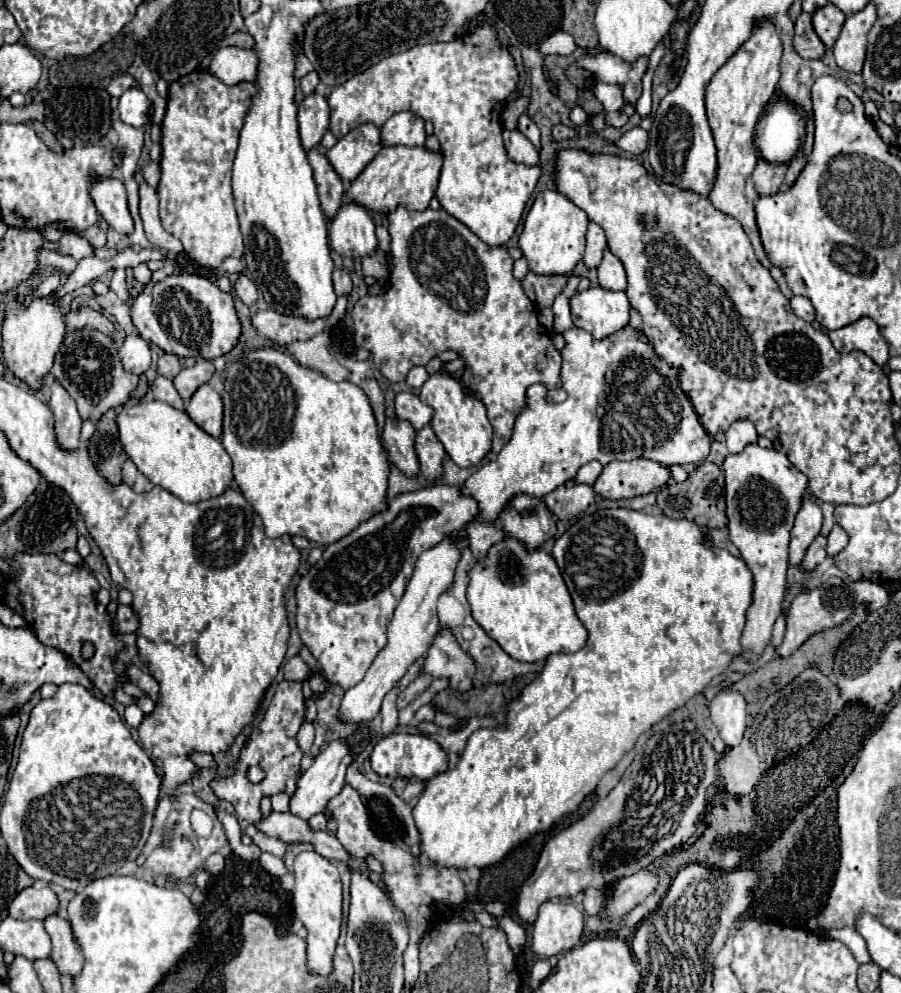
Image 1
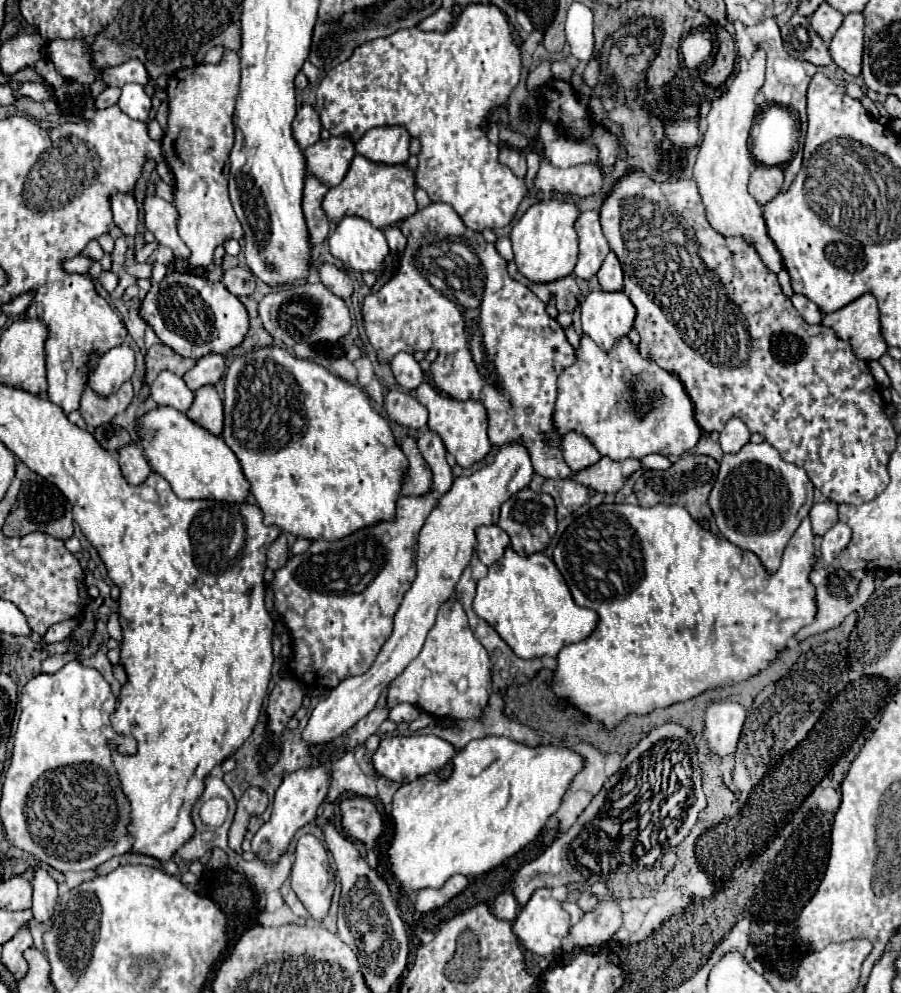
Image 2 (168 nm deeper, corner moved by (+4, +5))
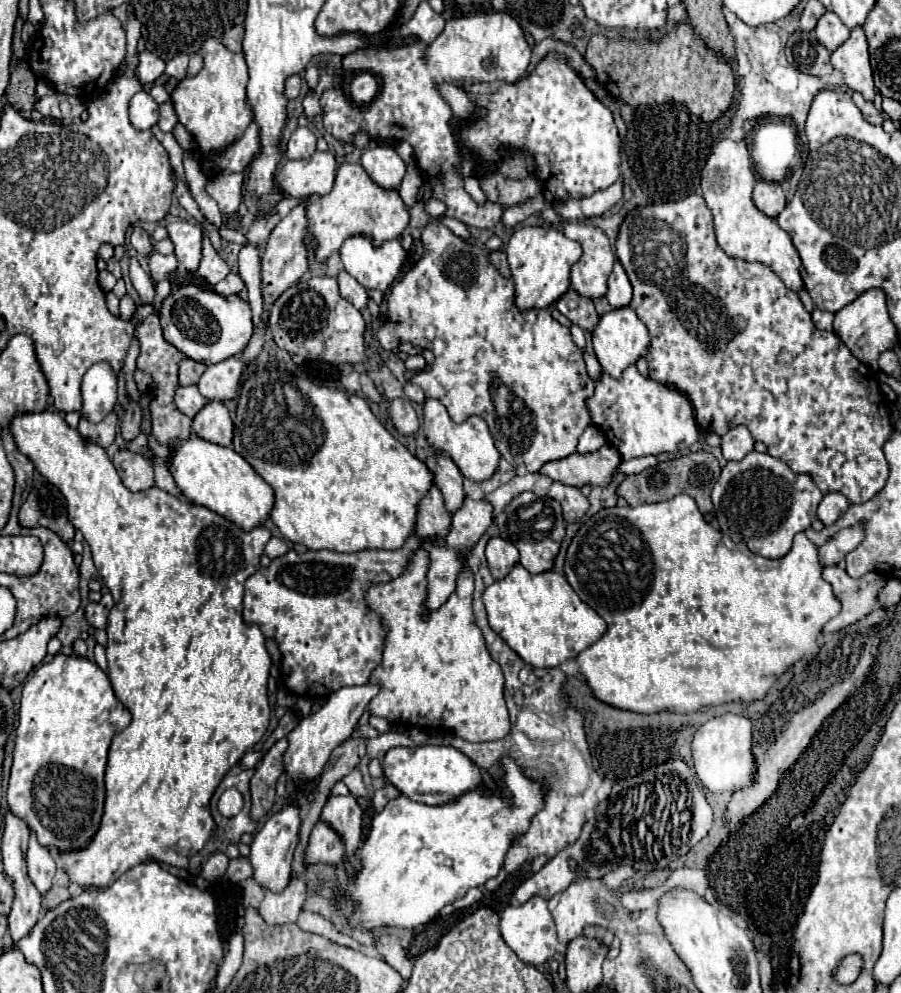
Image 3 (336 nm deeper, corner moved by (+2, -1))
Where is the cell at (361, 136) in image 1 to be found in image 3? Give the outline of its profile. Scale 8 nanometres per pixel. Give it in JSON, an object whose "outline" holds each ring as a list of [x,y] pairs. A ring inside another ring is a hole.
{"outline":[[[315,152],[307,160],[287,160],[275,178],[275,186],[287,196],[329,194],[335,182],[335,154]]]}

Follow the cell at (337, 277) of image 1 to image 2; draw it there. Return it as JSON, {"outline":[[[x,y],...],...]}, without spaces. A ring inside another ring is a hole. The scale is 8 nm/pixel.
{"outline":[[[323,264],[319,268],[319,278],[325,288],[329,288],[339,298],[349,298],[353,294],[353,280],[333,264]]]}

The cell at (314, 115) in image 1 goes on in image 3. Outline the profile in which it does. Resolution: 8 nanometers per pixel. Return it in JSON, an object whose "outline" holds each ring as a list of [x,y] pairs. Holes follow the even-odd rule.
{"outline":[[[297,128],[289,142],[287,142],[287,150],[285,150],[285,158],[287,160],[299,160],[299,158],[309,158],[315,152],[315,134],[309,128]]]}

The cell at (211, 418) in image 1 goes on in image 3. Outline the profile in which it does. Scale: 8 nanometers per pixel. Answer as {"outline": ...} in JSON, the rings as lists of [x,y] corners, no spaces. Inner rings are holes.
{"outline":[[[207,402],[207,406],[193,418],[193,432],[219,446],[231,446],[233,422],[223,402]]]}

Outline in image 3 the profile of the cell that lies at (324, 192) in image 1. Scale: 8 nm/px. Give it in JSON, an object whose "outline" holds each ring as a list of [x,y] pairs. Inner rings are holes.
{"outline":[[[297,206],[291,210],[287,218],[283,218],[273,232],[269,234],[269,240],[261,252],[261,290],[263,290],[263,322],[267,324],[269,308],[273,302],[293,284],[301,280],[301,276],[307,272],[307,250],[303,244],[303,238],[307,234],[307,218],[305,218],[307,206]]]}

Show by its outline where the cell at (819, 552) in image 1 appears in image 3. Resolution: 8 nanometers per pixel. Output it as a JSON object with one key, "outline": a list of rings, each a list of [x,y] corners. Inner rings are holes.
{"outline":[[[831,492],[831,494],[823,496],[823,500],[819,504],[819,510],[817,510],[817,518],[825,526],[831,526],[833,522],[837,522],[837,518],[841,518],[845,514],[847,508],[849,508],[847,496],[839,494],[839,492]]]}

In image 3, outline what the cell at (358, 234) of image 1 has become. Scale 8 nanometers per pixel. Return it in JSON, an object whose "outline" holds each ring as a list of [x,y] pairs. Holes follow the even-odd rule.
{"outline":[[[351,236],[341,246],[343,268],[365,288],[385,292],[403,268],[407,252],[399,240],[389,240],[381,248],[371,246],[367,236]]]}

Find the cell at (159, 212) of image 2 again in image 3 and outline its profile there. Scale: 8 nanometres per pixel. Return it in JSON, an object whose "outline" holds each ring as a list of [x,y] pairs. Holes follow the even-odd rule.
{"outline":[[[173,222],[167,226],[169,238],[175,244],[175,256],[179,264],[183,264],[187,270],[197,270],[199,262],[203,258],[203,232],[199,224],[191,222]]]}

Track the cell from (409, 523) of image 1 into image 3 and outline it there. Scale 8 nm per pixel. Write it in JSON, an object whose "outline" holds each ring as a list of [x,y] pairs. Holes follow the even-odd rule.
{"outline":[[[411,536],[403,548],[399,550],[361,550],[355,554],[339,554],[339,552],[331,552],[331,550],[317,550],[317,552],[305,552],[305,554],[297,554],[295,550],[289,550],[287,554],[273,558],[271,564],[267,568],[259,568],[251,578],[247,578],[245,582],[245,596],[243,596],[243,620],[247,624],[257,624],[263,634],[267,638],[273,638],[281,650],[281,674],[285,680],[285,686],[297,694],[297,696],[305,696],[305,698],[315,698],[315,696],[331,696],[335,690],[343,688],[343,686],[353,686],[353,684],[367,684],[369,682],[369,674],[371,670],[375,670],[381,662],[383,656],[383,636],[385,636],[385,628],[381,626],[381,618],[367,608],[365,604],[365,592],[369,586],[373,584],[381,584],[381,582],[389,582],[391,578],[397,578],[399,574],[403,574],[413,550],[419,546],[421,542],[417,540],[417,536]]]}

